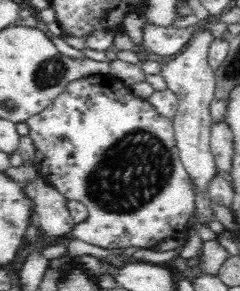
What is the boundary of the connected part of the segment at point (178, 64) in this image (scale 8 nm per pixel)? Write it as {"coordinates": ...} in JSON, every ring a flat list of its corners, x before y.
{"coordinates":[[201,23,200,27,189,37,185,43,184,49,173,55,171,58,157,58,159,63,159,75,161,75,167,87,173,90,178,97,178,112,173,118,174,136,177,142,180,161,183,163,184,169,188,172,195,198,195,214,197,220,197,236,199,240,205,244,209,240,217,239,215,234,209,227,211,222,217,220,216,208,209,198,209,182,213,180,213,176,218,174,214,155,211,153,210,132,211,132,211,115,210,104,214,100,215,78,214,69,208,64,208,52,211,42,215,40,213,32,206,28,206,23]]}

